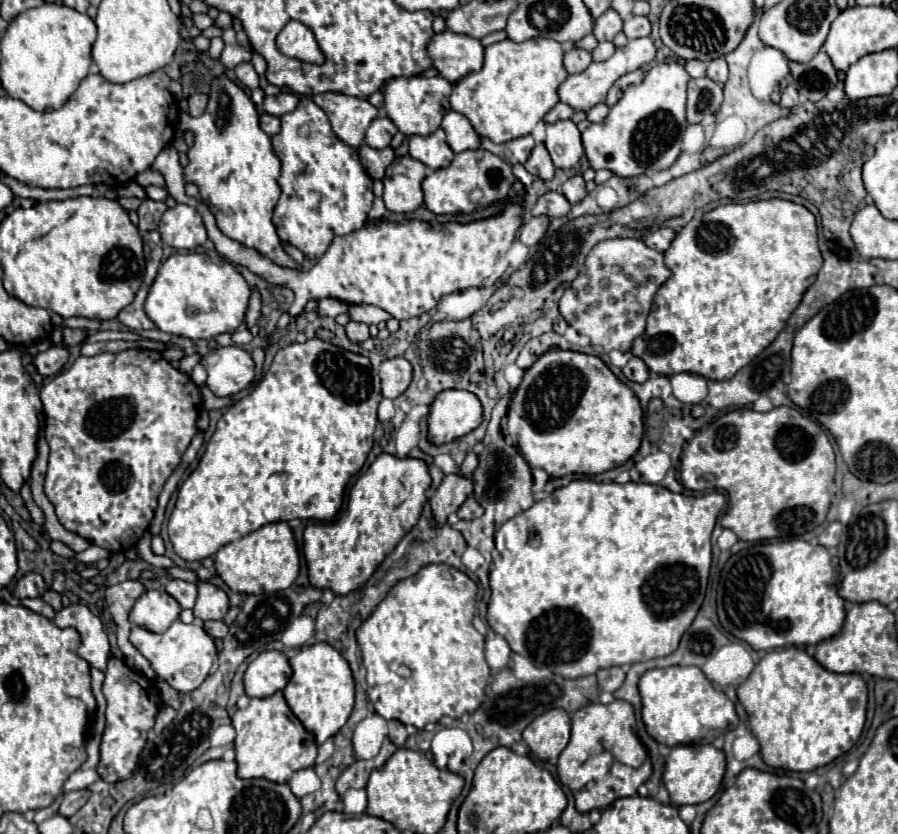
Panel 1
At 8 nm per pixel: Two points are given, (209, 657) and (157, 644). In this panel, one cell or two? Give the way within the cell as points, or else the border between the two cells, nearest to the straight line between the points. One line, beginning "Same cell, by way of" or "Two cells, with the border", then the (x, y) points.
Same cell, by way of (182, 658)

